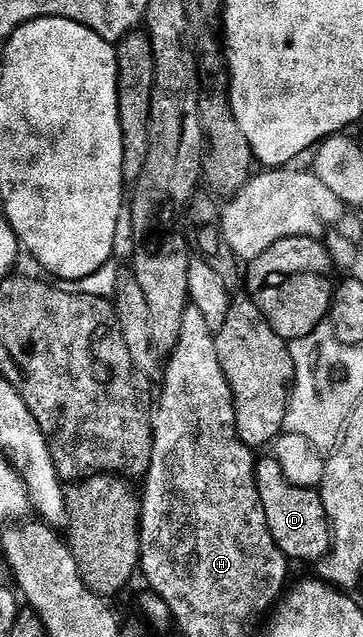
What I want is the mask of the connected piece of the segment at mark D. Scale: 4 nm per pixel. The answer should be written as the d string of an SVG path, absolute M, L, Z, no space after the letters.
M272 456L259 457L254 463L256 488L260 492L260 504L264 504L264 516L272 532L272 540L284 552L287 559L299 558L302 562L317 563L330 552L332 535L330 521L324 512L321 493L292 484L280 472L280 464Z

